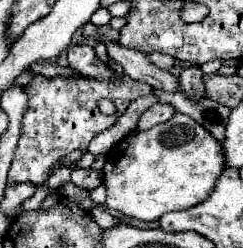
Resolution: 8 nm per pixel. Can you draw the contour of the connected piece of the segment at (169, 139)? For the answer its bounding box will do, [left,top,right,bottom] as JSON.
[103,112,225,222]

